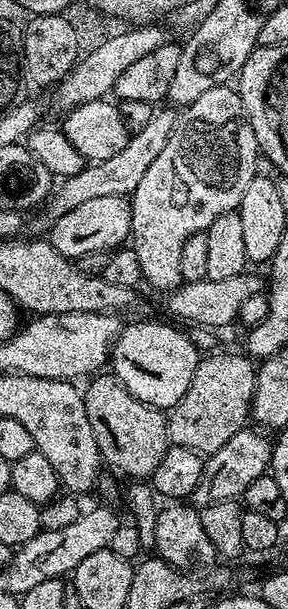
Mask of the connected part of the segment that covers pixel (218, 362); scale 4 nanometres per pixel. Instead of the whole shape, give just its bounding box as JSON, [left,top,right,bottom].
[167,353,257,455]

